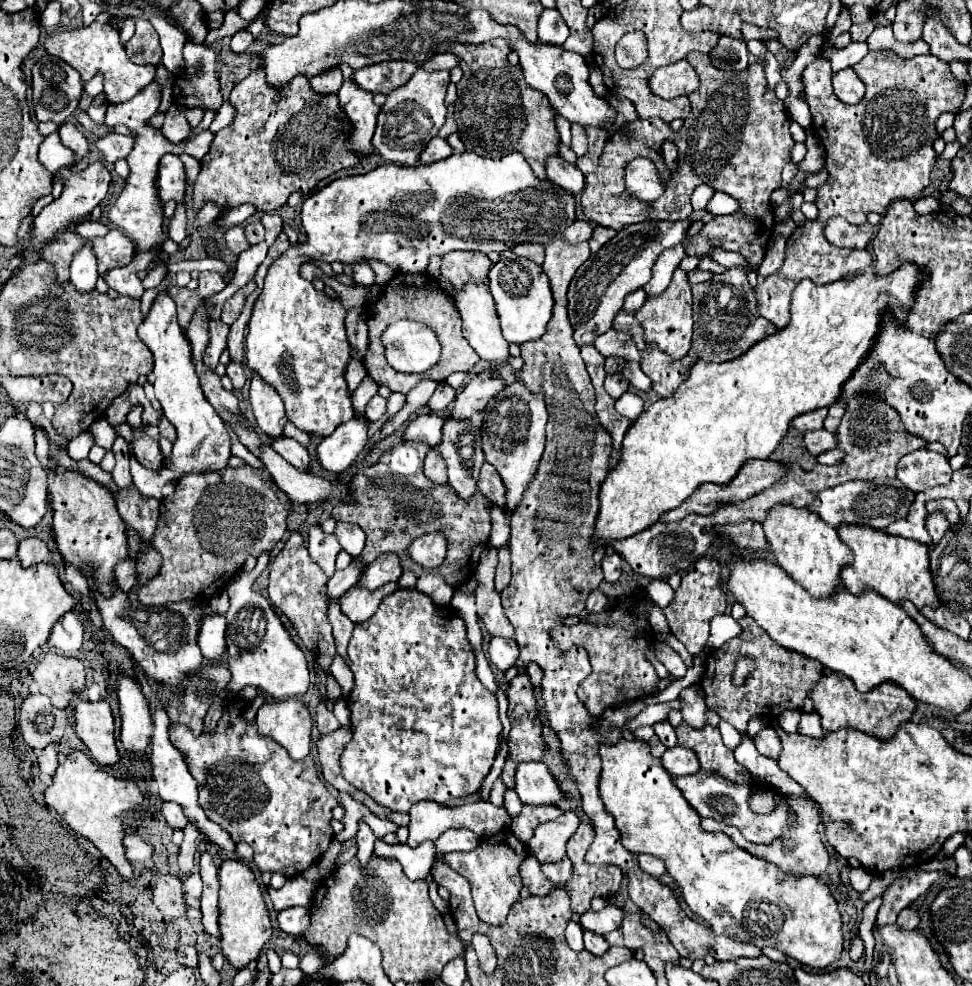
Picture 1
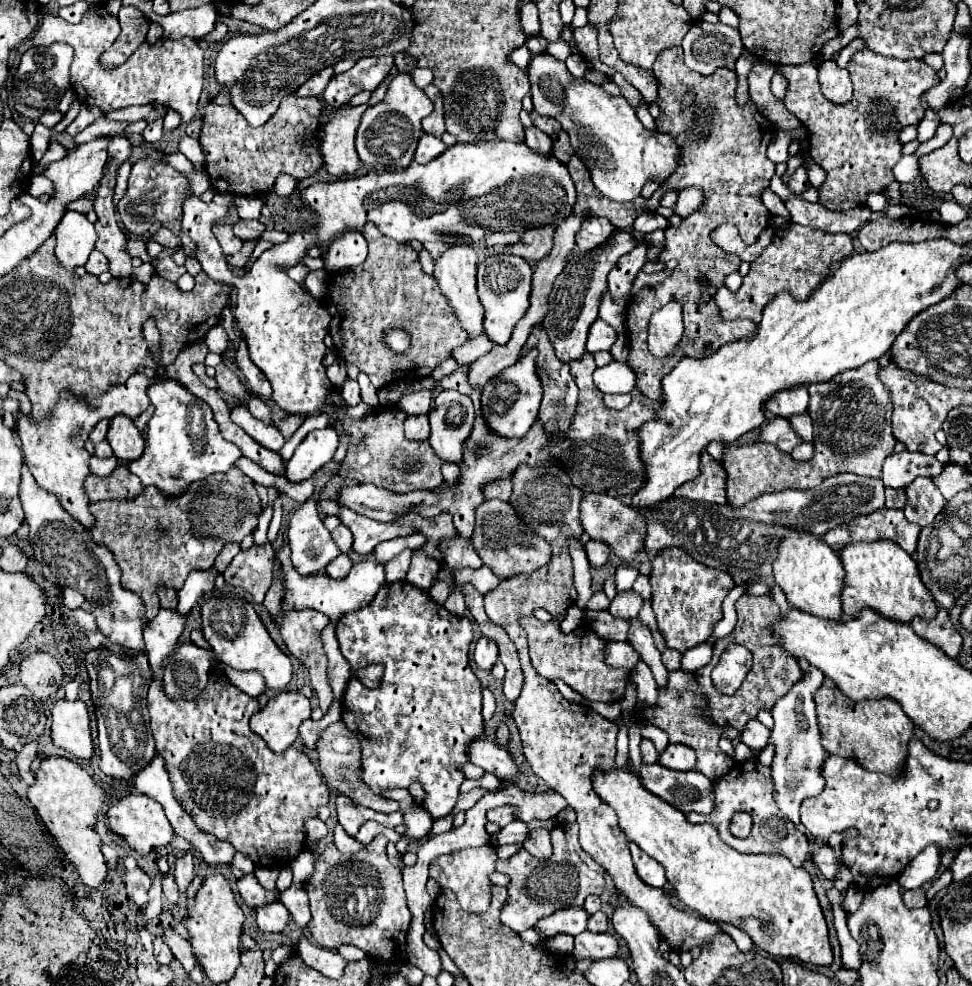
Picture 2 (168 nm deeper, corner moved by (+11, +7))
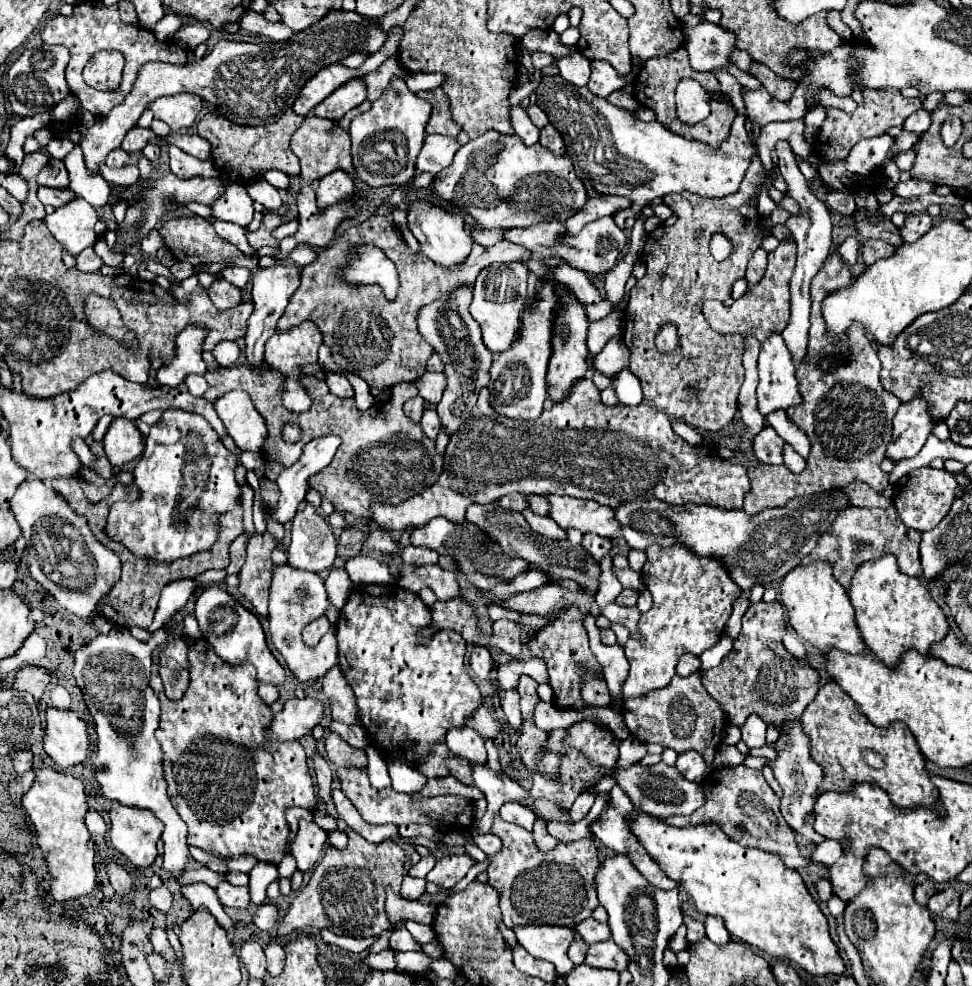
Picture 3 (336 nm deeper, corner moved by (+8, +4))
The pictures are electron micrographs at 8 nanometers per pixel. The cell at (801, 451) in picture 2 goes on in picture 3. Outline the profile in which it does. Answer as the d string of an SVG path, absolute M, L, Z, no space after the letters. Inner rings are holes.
M786 444L786 450L782 452L782 458L784 458L784 466L794 474L798 474L806 468L806 460L790 444Z

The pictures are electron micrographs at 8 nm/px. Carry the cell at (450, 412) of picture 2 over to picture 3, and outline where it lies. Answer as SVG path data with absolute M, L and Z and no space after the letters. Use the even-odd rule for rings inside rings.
M460 286L454 292L450 292L446 300L434 300L418 312L418 332L444 362L444 374L448 384L442 394L442 400L436 406L436 412L442 420L442 426L450 434L456 432L470 418L478 392L490 382L488 370L492 364L492 352L484 346L480 326L468 312L470 300L472 290L468 286Z

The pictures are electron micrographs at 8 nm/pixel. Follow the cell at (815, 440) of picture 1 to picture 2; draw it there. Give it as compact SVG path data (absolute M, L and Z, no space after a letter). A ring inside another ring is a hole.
M775 417L771 423L763 425L761 441L773 443L773 445L779 447L781 451L789 453L789 451L793 451L803 439L801 439L801 435L797 435L797 431L793 429L793 425L791 425L789 419Z

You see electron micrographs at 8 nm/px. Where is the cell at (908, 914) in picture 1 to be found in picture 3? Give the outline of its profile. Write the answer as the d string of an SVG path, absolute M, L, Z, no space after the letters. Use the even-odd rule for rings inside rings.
M926 880L926 882L922 882L922 884L916 886L916 890L914 890L914 900L916 900L920 906L926 906L928 900L930 900L930 896L934 896L934 892L940 892L940 888L938 888L932 880Z

